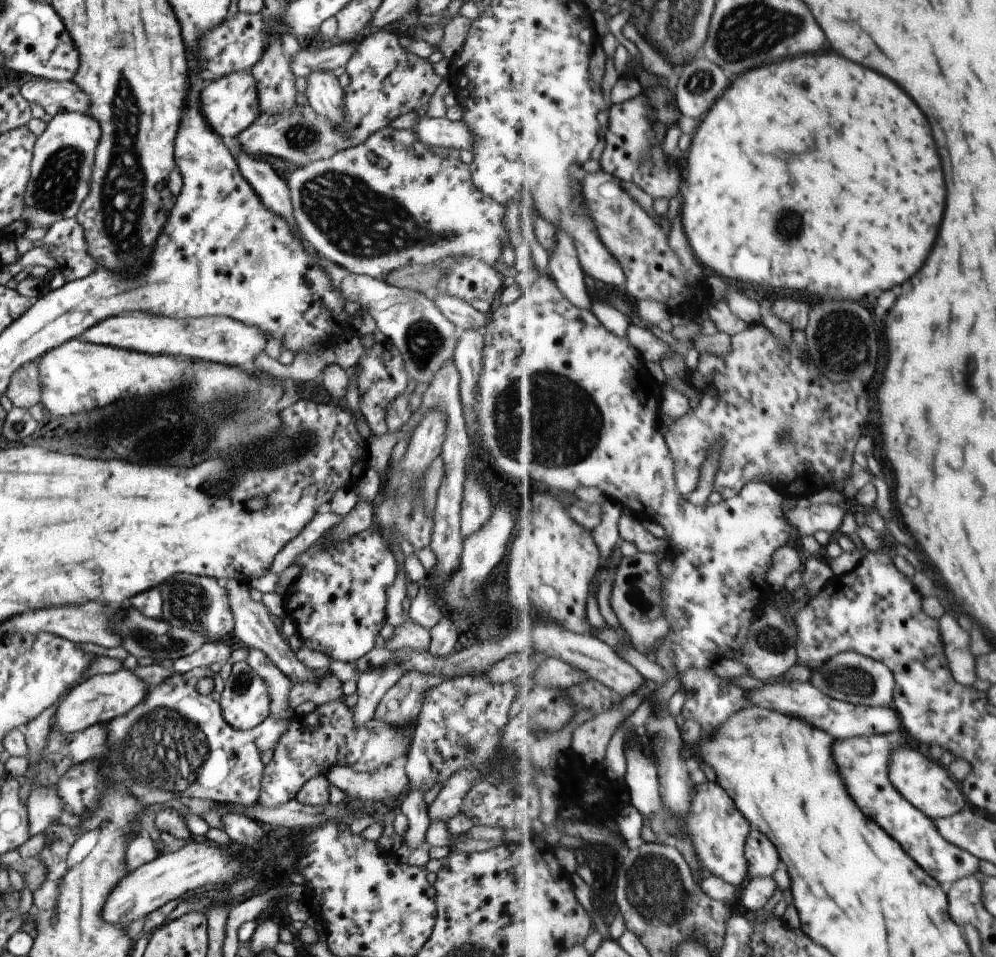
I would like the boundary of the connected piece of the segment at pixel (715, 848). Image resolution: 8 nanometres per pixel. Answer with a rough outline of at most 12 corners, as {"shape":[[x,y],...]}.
{"shape":[[717,781],[694,786],[687,829],[703,868],[750,878],[752,824]]}

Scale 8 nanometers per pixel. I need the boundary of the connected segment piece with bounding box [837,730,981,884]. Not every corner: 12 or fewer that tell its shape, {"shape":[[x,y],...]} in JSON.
{"shape":[[905,730],[837,740],[853,798],[941,884],[980,870],[889,778]]}

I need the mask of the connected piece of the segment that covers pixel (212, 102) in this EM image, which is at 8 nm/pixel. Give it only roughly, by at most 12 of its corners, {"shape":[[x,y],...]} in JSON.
{"shape":[[250,70],[202,85],[199,112],[233,138],[259,112]]}

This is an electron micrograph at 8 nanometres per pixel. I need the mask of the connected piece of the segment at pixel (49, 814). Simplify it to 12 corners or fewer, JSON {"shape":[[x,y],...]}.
{"shape":[[35,786],[25,804],[30,837],[59,820],[53,788]]}

